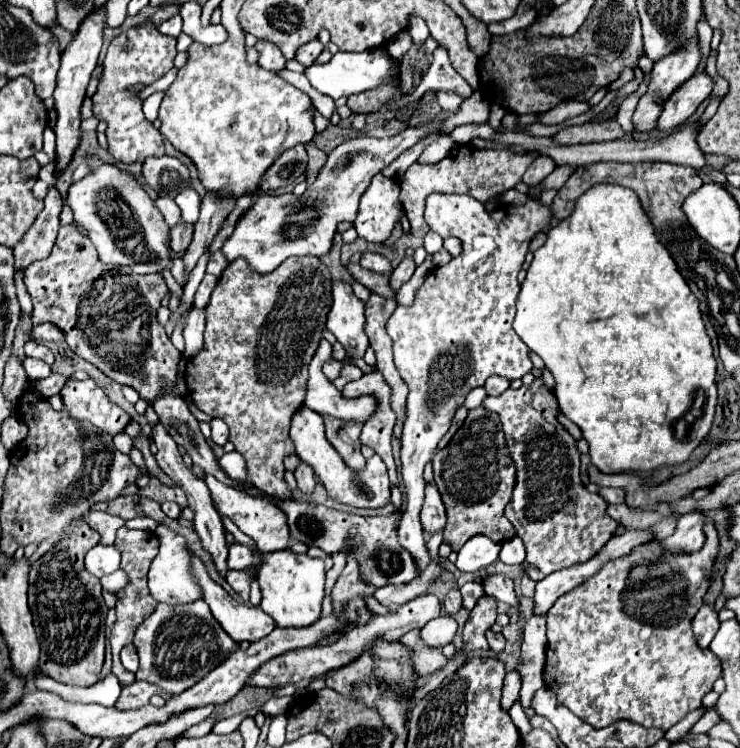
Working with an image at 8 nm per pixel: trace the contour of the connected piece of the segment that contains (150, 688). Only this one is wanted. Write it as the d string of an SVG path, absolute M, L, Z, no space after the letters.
M134 681L132 685L122 685L122 693L114 707L118 707L120 711L140 709L140 705L148 705L148 699L154 693L158 693L158 687L146 681Z

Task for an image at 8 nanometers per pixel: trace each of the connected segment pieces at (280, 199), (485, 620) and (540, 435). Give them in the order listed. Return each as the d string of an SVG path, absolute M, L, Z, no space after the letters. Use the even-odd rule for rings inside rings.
M472 95L470 99L464 99L458 113L442 111L434 117L432 123L424 127L406 127L402 133L384 139L358 135L356 139L344 141L342 145L332 149L324 167L318 171L314 183L306 189L302 197L296 197L294 193L260 195L260 199L234 223L234 231L224 241L222 253L228 261L244 257L248 265L260 275L272 273L282 261L292 255L310 255L318 259L328 255L328 251L332 249L332 239L338 231L338 223L356 219L360 197L368 189L372 177L384 167L388 167L402 151L412 147L420 137L424 137L428 127L434 127L444 121L446 131L450 131L452 127L464 123L486 123L488 117L490 103L482 95Z
M480 597L476 607L464 625L464 649L466 651L488 651L486 631L496 621L496 601L492 597Z
M538 377L530 387L522 385L496 397L488 395L482 407L500 415L508 451L516 465L516 485L506 517L524 541L528 577L540 581L558 569L588 561L614 537L618 523L606 513L608 501L590 493L580 479L580 451L576 439L558 421L554 393Z

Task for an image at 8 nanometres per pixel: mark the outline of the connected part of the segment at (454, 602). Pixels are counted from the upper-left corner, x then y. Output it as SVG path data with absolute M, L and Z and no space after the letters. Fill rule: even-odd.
M450 591L448 593L448 597L444 599L444 609L446 609L448 615L454 615L454 613L458 613L462 609L462 595L460 595L460 591Z

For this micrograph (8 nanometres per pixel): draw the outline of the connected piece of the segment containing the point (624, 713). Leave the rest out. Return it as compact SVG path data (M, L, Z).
M706 521L706 543L698 553L674 555L660 545L644 545L632 553L632 587L624 585L612 569L600 569L594 577L562 595L547 613L548 647L544 665L545 685L556 695L558 703L594 727L630 719L662 731L668 731L686 713L698 709L702 697L712 691L714 681L722 677L720 659L712 651L698 647L690 627L708 591L716 553L718 531L714 521Z

